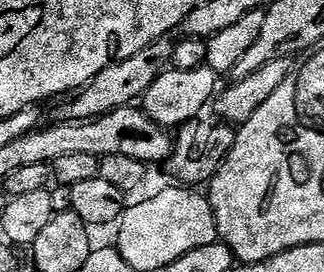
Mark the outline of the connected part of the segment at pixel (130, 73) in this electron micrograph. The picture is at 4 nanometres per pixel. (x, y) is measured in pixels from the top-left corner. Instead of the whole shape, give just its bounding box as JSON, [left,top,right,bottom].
[55,36,174,121]

